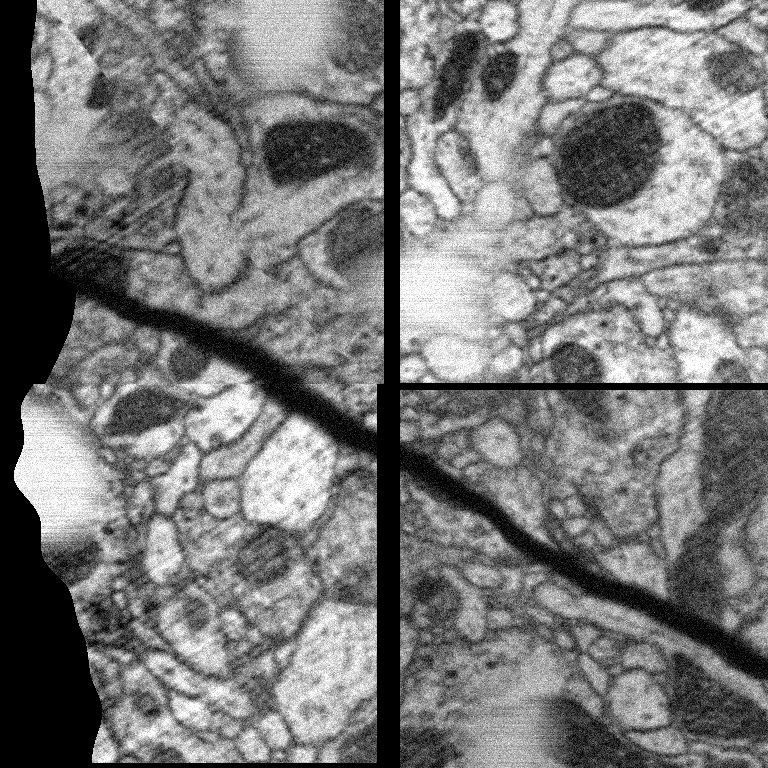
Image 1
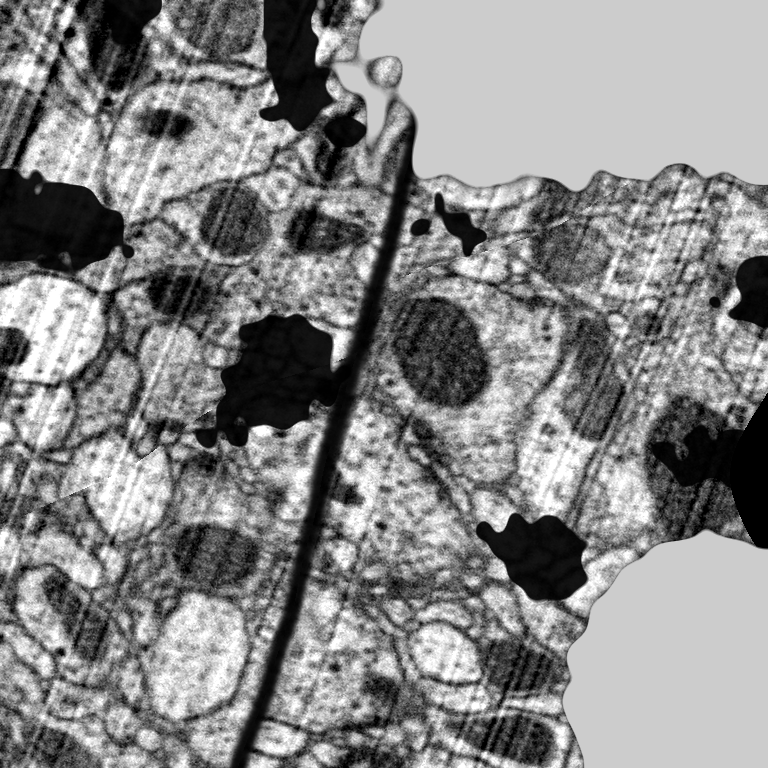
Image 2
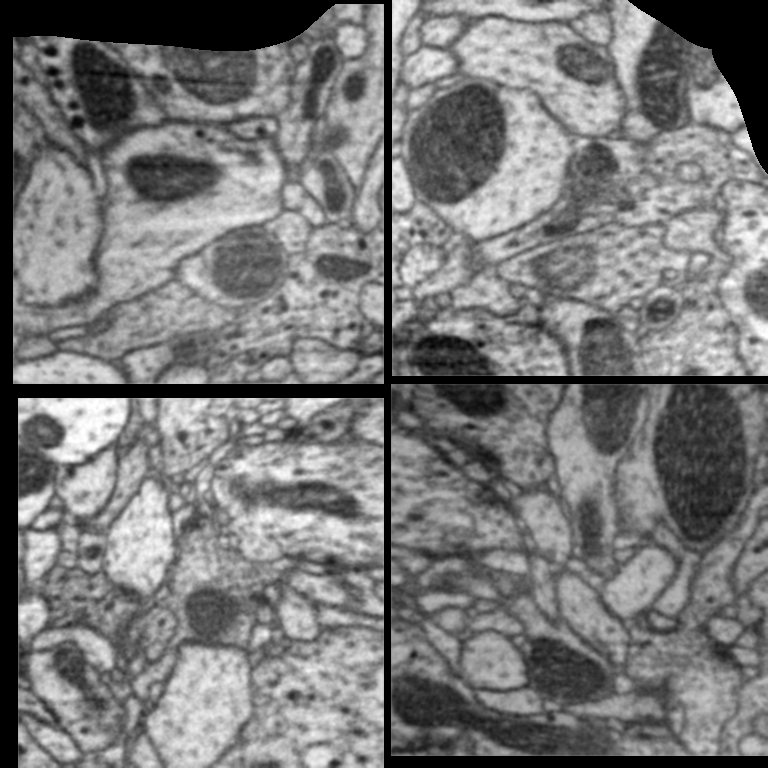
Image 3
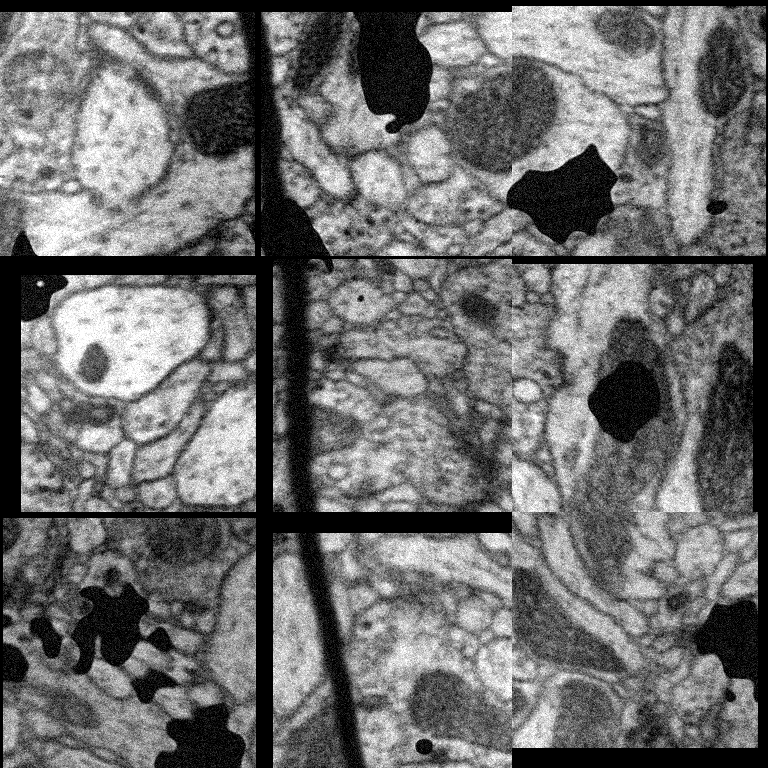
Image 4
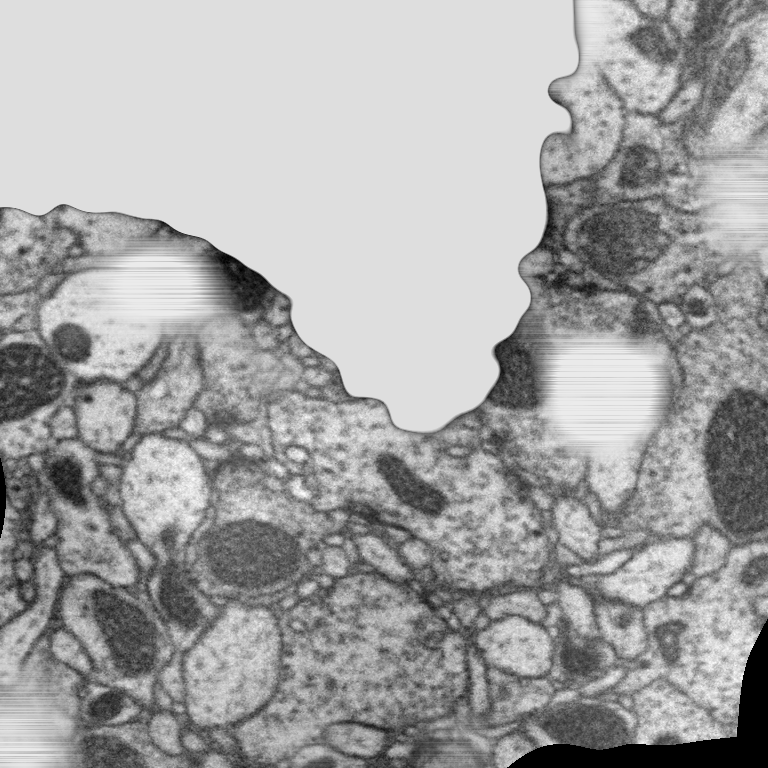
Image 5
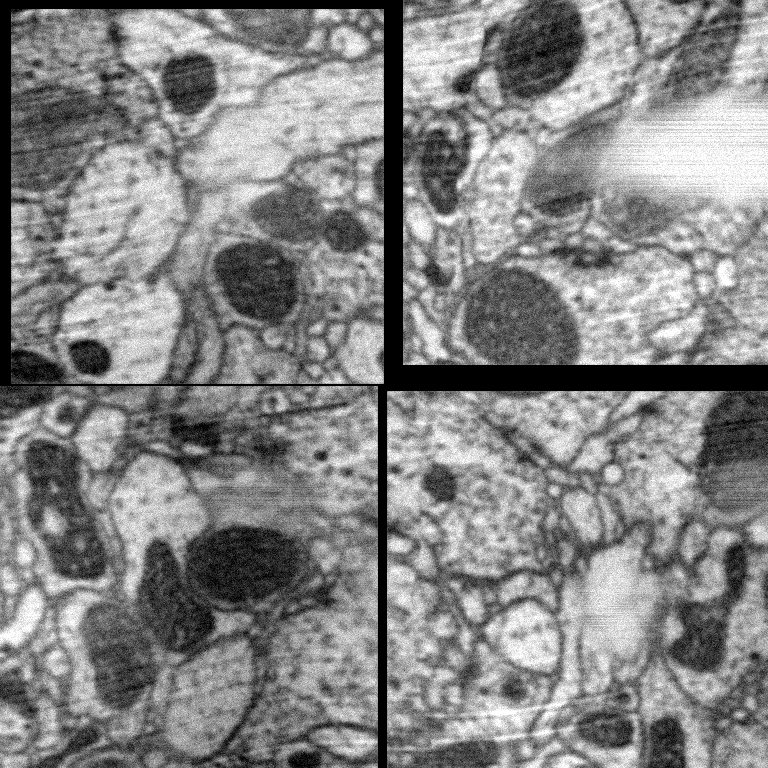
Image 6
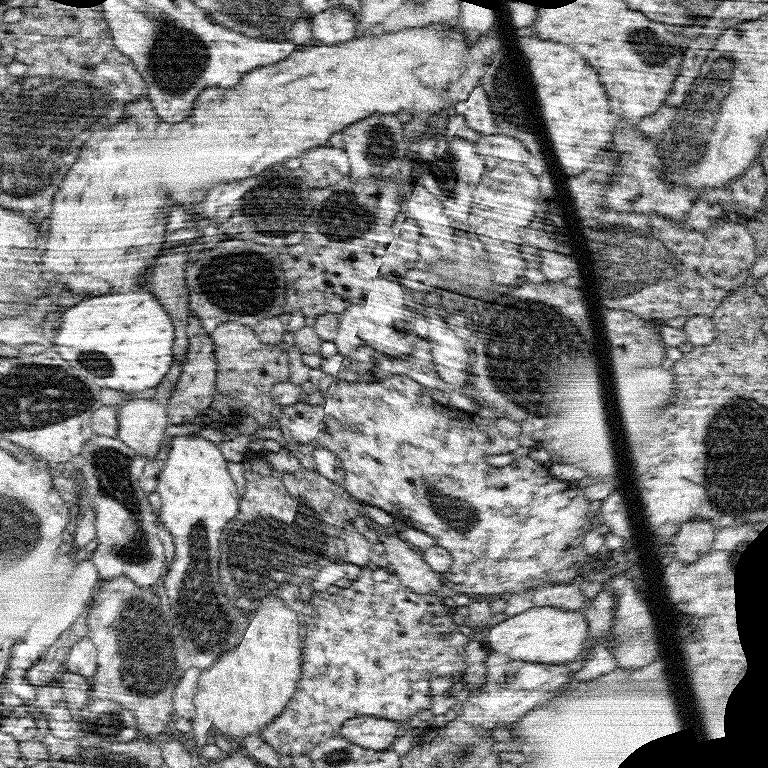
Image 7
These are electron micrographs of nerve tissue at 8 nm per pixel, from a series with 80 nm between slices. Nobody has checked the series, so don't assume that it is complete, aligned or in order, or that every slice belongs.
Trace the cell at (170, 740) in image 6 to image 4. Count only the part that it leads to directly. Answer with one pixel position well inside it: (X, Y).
(286, 621)

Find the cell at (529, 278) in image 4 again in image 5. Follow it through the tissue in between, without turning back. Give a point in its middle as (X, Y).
(532, 260)

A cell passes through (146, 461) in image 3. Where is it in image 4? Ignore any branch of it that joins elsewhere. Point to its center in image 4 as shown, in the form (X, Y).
(153, 461)

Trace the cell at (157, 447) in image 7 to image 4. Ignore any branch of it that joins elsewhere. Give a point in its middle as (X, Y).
(156, 416)

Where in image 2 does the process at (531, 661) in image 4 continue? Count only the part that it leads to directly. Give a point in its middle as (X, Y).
(472, 699)

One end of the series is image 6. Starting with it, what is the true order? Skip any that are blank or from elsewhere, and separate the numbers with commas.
6, 7, 5, 2, 3, 1, 4

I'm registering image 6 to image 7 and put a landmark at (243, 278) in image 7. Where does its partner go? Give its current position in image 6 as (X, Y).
(260, 277)

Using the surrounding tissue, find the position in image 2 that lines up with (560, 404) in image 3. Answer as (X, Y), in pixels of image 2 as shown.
(534, 395)

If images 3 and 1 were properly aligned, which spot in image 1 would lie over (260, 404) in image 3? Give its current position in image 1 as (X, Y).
(419, 438)

